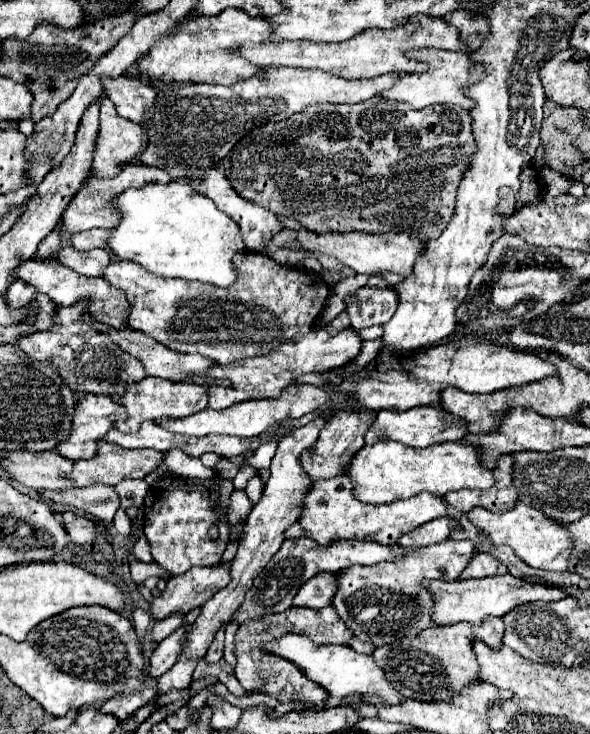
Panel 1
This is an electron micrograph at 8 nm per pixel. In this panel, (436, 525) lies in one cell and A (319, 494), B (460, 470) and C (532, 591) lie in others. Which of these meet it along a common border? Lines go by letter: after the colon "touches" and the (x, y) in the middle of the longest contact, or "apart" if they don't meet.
A: touches (420, 525)
B: apart
C: apart

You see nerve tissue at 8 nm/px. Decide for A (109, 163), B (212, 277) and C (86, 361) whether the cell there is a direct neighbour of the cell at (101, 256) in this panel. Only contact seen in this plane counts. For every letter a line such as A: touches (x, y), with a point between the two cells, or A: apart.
A: apart
B: touches (111, 252)
C: apart

